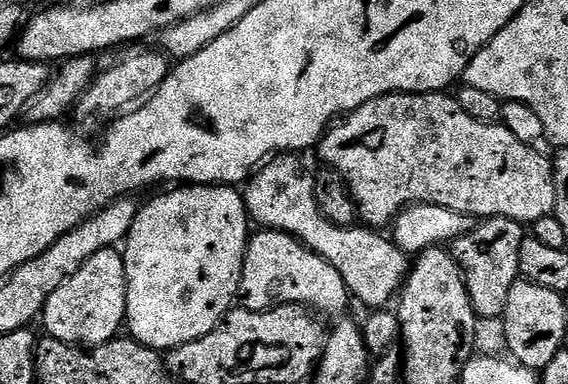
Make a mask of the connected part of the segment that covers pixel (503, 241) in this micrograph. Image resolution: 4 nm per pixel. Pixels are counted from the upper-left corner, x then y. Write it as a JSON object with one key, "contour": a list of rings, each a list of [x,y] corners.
{"contour":[[[484,219],[475,226],[468,235],[450,244],[449,250],[459,262],[459,268],[463,270],[469,289],[469,297],[475,306],[475,314],[480,319],[500,318],[505,309],[505,301],[509,301],[509,289],[520,278],[519,258],[521,257],[521,241],[525,237],[524,224],[512,219]]]}

